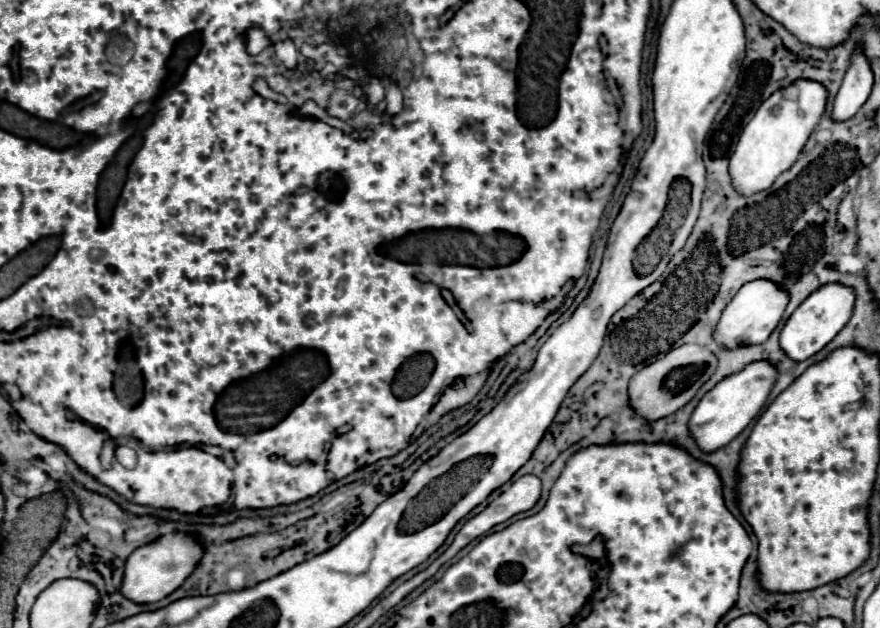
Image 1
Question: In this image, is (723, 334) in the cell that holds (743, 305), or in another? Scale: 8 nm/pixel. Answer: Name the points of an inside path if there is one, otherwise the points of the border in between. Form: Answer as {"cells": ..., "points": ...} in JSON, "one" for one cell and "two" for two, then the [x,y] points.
{"cells":"one","points":[[739,323]]}

